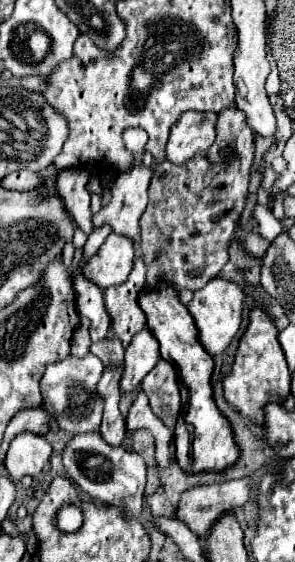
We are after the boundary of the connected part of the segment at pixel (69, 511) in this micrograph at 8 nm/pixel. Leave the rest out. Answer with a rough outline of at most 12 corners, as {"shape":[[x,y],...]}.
{"shape":[[65,504],[53,522],[57,530],[71,534],[81,528],[81,508]]}

